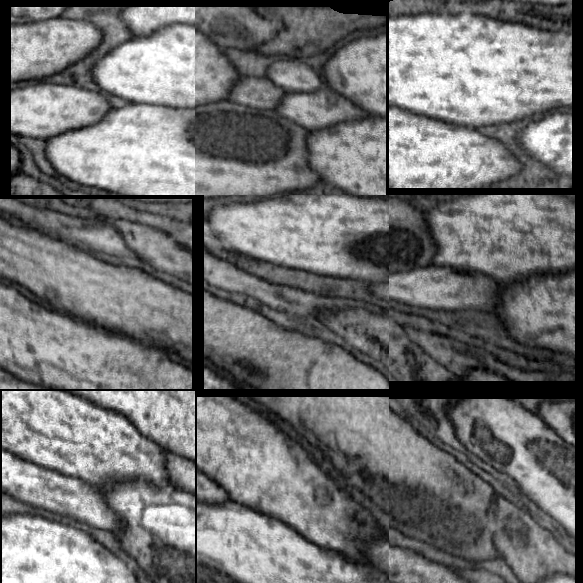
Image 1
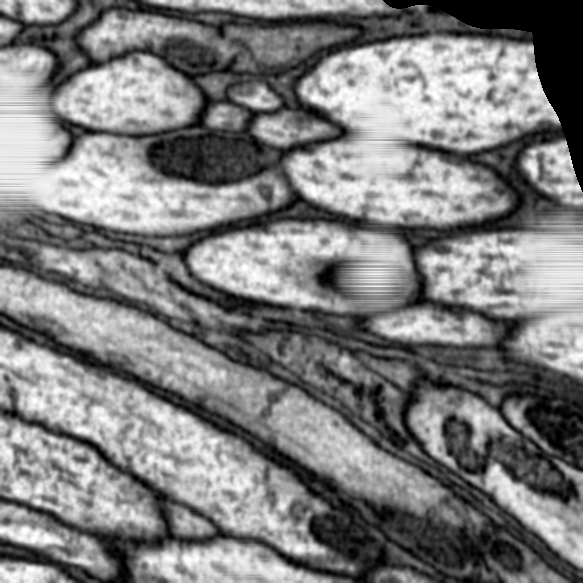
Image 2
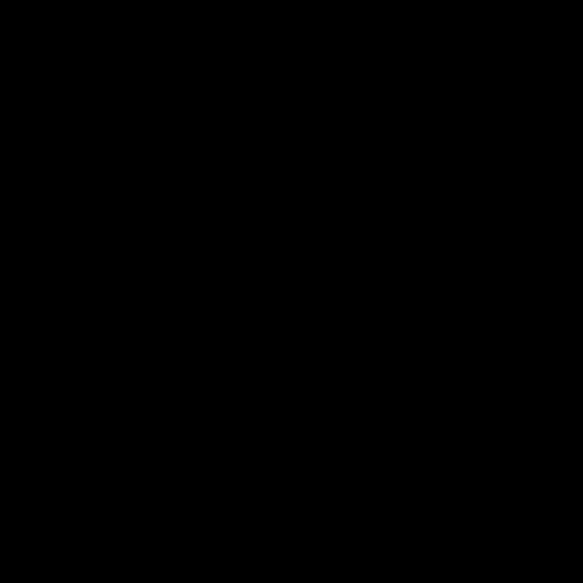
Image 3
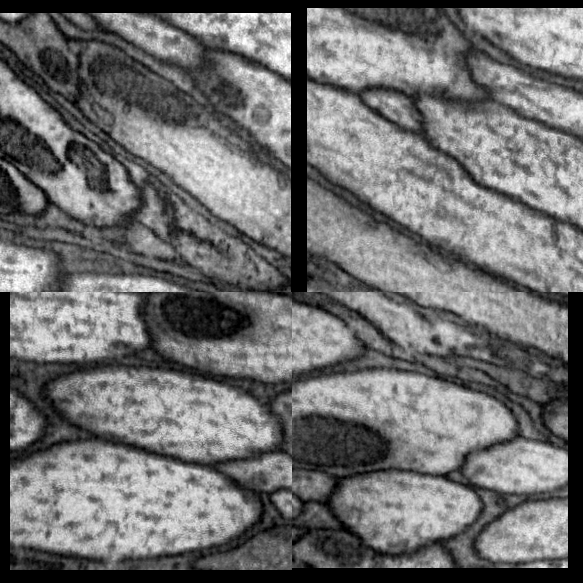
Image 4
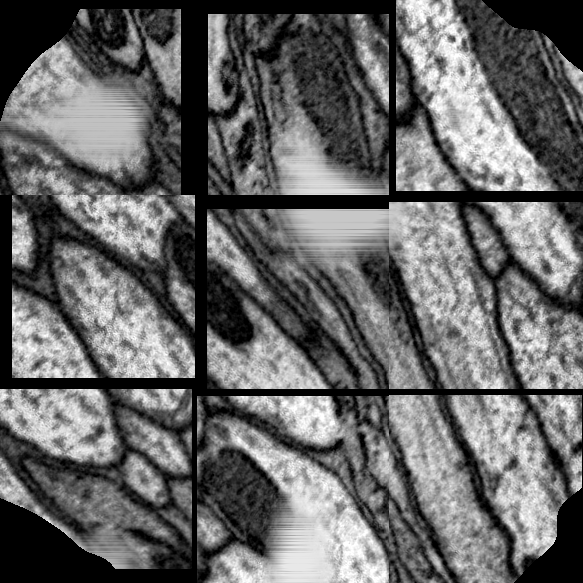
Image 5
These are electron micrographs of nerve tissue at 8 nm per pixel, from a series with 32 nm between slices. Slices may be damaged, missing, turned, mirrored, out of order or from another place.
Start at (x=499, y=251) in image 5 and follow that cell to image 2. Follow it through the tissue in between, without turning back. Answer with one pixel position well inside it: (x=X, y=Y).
(x=187, y=526)

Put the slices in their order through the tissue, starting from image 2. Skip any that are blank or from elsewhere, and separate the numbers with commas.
2, 4, 1, 5

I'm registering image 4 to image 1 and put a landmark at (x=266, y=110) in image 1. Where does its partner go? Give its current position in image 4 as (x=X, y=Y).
(x=307, y=470)

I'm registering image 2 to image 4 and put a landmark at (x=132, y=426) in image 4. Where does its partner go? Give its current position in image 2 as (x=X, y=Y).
(x=420, y=168)

